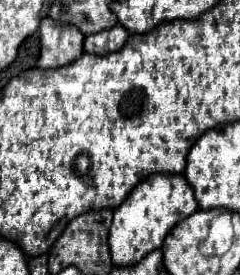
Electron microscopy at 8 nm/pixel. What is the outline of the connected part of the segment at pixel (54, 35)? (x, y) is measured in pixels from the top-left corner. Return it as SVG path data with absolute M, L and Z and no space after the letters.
M44 17L40 23L40 69L56 69L66 63L76 61L84 49L84 35L74 25L60 25L60 21L52 21Z

